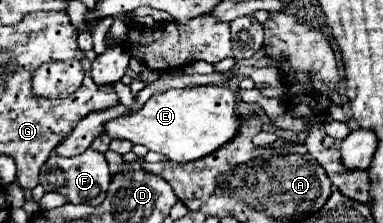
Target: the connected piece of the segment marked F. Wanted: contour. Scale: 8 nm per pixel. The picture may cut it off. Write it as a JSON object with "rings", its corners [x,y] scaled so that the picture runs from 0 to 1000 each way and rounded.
{"rings":[[[227,668],[222,686],[196,704],[133,695],[128,722],[107,749],[107,794],[102,794],[102,821],[117,839],[117,857],[149,857],[180,910],[227,910],[227,919],[258,919],[274,901],[285,812],[290,812],[290,776],[274,695],[243,668]]]}

